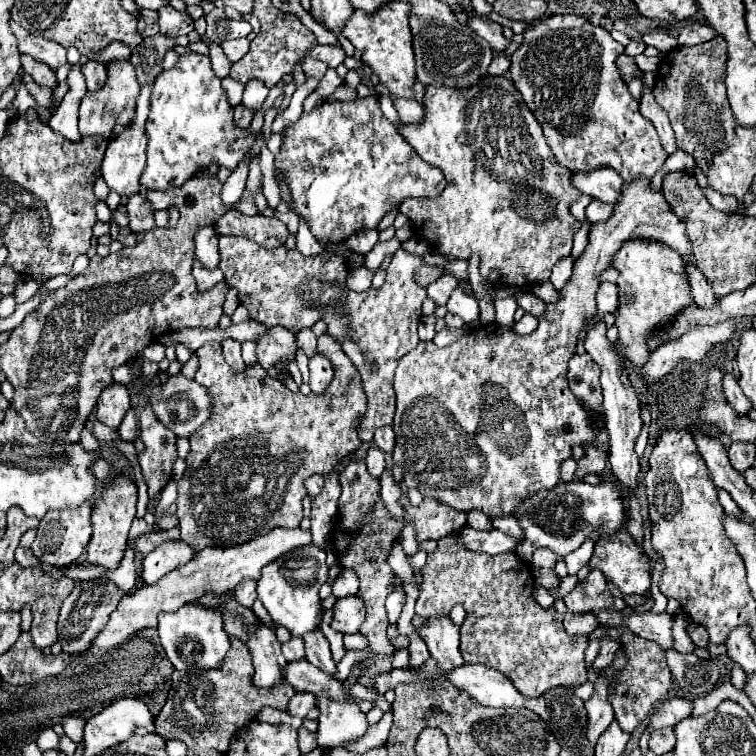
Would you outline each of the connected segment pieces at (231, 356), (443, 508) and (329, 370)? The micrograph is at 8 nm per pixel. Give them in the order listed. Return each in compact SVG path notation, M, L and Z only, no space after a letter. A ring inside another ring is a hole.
M225 339L221 341L221 351L225 361L236 371L242 372L246 365L241 359L241 343L235 339Z
M401 499L407 515L405 519L415 521L417 541L425 539L441 539L449 533L459 531L467 523L467 513L461 513L449 505L443 505L435 499L423 499L419 507L411 507L409 499Z
M317 353L317 357L309 359L309 387L313 393L325 393L325 389L329 387L329 381L333 379L333 367L331 367L331 361Z

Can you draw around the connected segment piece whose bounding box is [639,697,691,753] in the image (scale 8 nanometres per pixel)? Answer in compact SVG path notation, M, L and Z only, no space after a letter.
M673 697L673 699L667 699L667 701L659 703L659 707L649 717L647 729L641 735L641 741L639 741L641 753L649 751L647 743L649 743L649 737L651 737L653 731L665 729L665 727L673 727L675 723L679 723L681 719L685 719L689 715L689 709L691 709L691 703L685 701L685 699L679 699L679 697Z

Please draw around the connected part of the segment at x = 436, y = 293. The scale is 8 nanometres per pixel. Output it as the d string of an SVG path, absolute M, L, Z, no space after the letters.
M443 275L439 277L437 281L433 281L429 287L427 287L427 295L435 301L435 305L445 305L449 295L453 293L453 289L457 289L459 283L453 275Z

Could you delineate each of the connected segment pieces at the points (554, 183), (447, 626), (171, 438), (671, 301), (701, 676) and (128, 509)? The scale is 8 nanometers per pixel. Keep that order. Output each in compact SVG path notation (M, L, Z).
M487 75L469 89L429 85L425 91L423 123L403 125L399 131L425 163L443 171L447 181L441 195L405 199L399 207L433 251L447 259L469 259L473 253L479 253L479 273L487 283L521 289L547 281L551 267L571 255L573 235L581 223L571 215L569 207L581 197L581 191L573 185L569 169L557 165L541 125L527 109L511 79Z
M449 617L429 619L429 625L419 629L419 635L427 643L439 669L451 669L463 663L459 651L459 627L453 625Z
M145 403L139 415L139 435L145 449L139 453L139 465L149 489L163 489L173 477L173 463L177 459L177 435L167 429Z
M645 239L629 241L617 251L613 267L621 271L621 277L617 281L619 309L615 313L619 345L631 367L637 371L639 377L643 377L643 365L651 355L649 339L663 333L663 329L679 313L683 313L687 307L697 307L697 303L691 297L691 287L687 281L681 255L663 243Z
M667 649L667 663L673 679L693 697L709 693L721 679L719 665L715 661L703 661L697 655L683 655L675 649Z
M115 477L115 481L105 489L105 493L95 501L91 513L93 535L87 545L87 561L91 565L101 565L107 569L119 567L127 543L127 533L135 517L135 503L137 503L137 487L127 477Z

